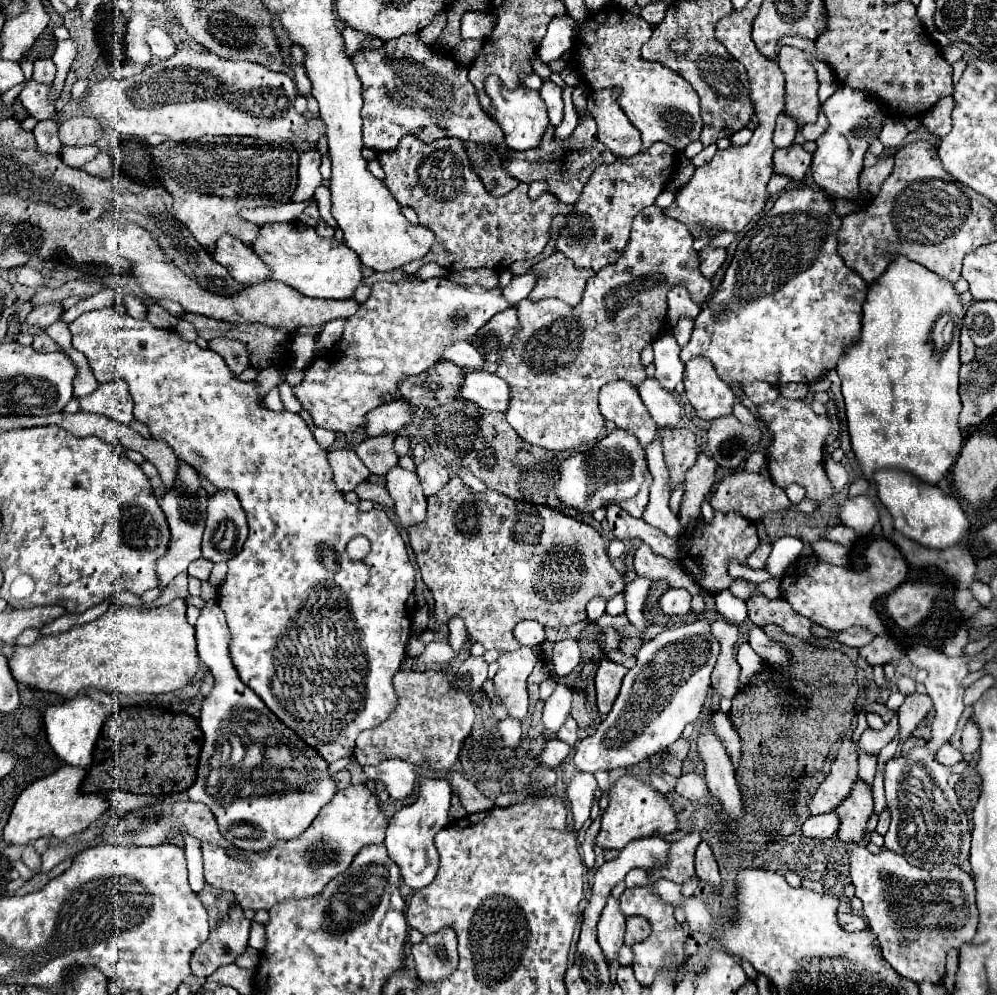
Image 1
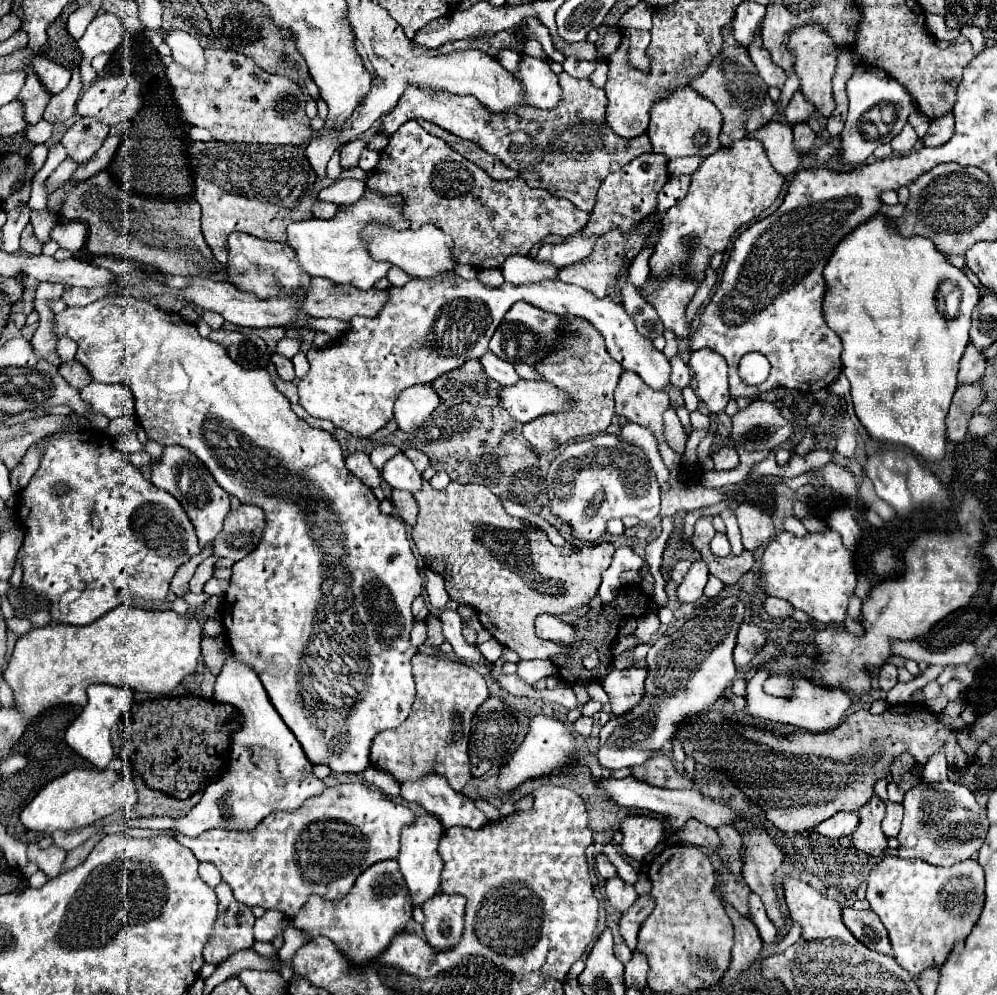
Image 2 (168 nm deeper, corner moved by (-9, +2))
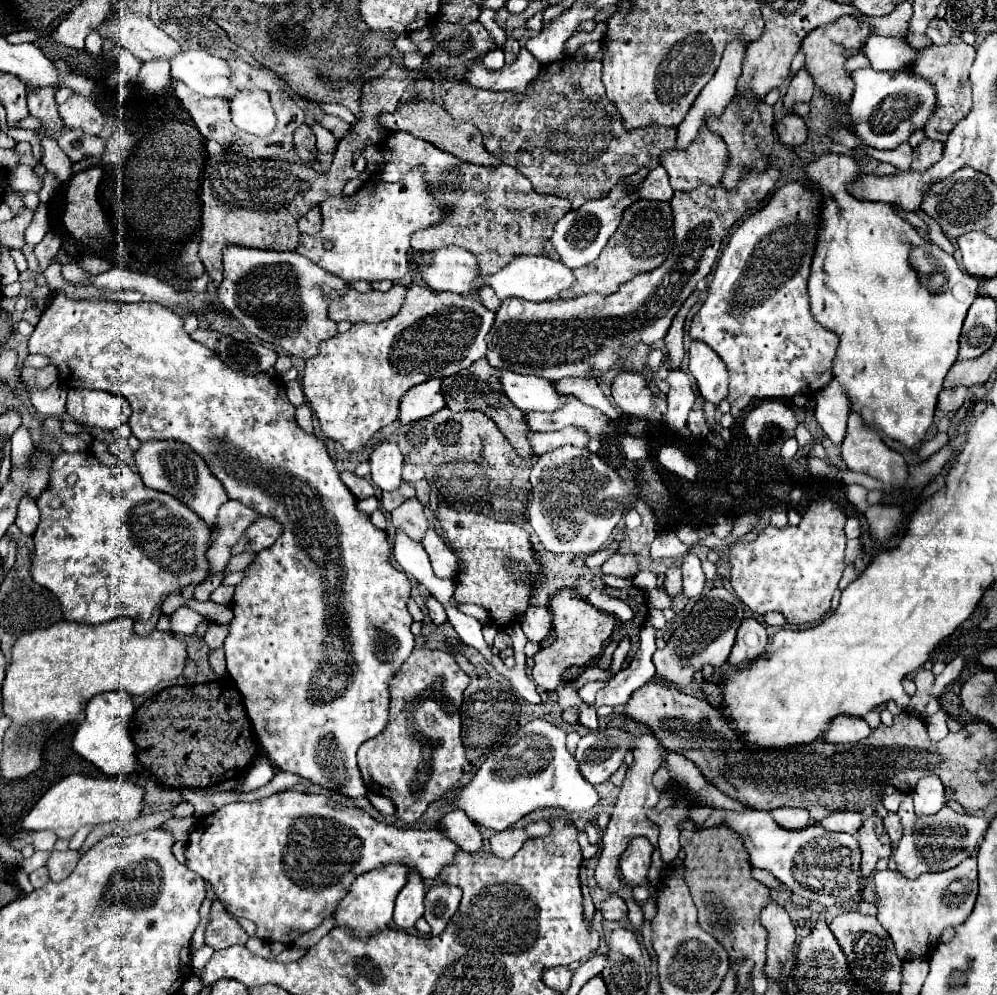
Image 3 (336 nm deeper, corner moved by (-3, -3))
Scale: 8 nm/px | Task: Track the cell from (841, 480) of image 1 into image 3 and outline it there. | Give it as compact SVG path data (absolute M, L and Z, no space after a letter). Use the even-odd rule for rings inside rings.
M832 380L824 390L816 392L816 422L822 426L824 434L834 442L842 444L846 436L846 418L848 418L848 396L844 388Z

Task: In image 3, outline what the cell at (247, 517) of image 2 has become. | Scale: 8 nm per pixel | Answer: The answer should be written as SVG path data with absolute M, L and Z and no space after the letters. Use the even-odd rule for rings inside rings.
M260 516L256 522L252 522L252 526L238 538L238 542L230 548L232 556L236 554L242 554L242 552L260 552L268 546L272 546L280 534L282 526L272 520L272 518L266 518L266 516Z

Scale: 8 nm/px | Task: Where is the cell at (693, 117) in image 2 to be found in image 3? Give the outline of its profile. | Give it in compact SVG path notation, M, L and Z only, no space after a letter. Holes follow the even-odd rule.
M706 124L700 128L698 136L694 142L690 142L688 148L672 148L668 152L664 152L660 156L660 164L666 168L666 172L670 174L670 182L672 182L672 188L674 190L692 190L696 188L700 182L704 184L712 184L716 186L722 178L722 172L724 172L724 164L728 160L728 150L726 150L726 144L724 140L720 138L720 134L712 132Z

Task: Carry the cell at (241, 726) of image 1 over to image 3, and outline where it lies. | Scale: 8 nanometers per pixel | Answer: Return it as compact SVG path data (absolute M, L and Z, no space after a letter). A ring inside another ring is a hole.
M258 750L258 754L252 760L252 766L250 766L248 774L242 778L242 784L232 788L232 792L242 794L242 792L258 790L258 788L270 784L274 774L276 774L276 764L268 758L268 754L264 750Z

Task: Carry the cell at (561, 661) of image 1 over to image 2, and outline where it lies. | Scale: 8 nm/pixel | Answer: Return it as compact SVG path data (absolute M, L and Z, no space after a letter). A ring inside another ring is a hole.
M542 613L536 617L536 635L540 639L548 639L560 645L566 645L566 649L572 649L572 641L574 641L574 629L566 623L562 623L556 615L548 615Z

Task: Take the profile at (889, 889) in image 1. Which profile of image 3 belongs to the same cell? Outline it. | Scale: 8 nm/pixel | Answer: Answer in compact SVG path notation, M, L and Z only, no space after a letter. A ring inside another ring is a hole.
M966 858L960 866L948 872L928 872L910 880L900 872L884 870L872 872L874 882L874 906L876 918L890 934L896 954L902 962L930 958L938 946L938 938L946 926L960 926L972 914L978 882L976 882L976 858Z

